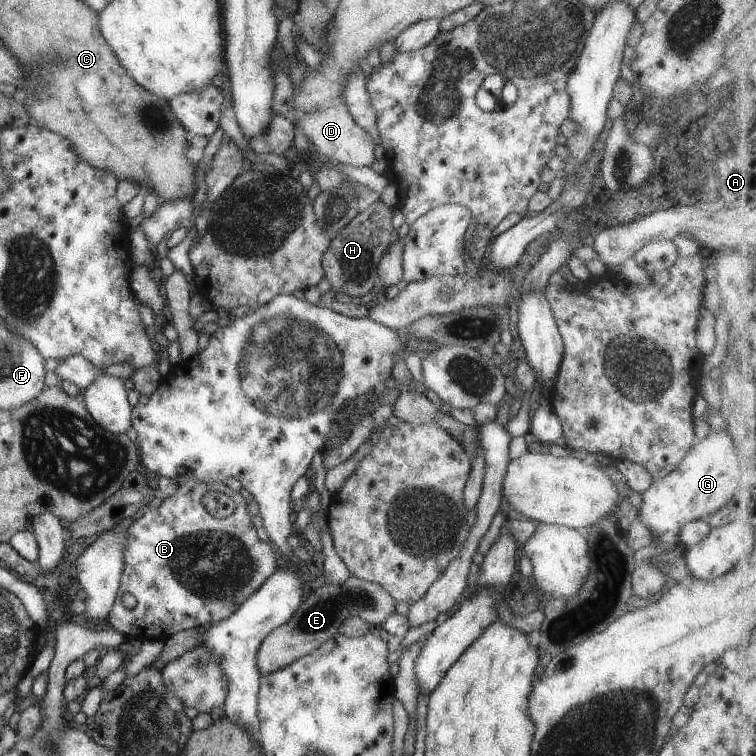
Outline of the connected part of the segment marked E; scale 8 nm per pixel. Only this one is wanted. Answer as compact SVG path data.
M349 575L343 582L325 581L307 598L303 599L289 620L271 630L261 641L256 652L256 667L261 675L281 669L300 656L315 650L328 641L341 626L344 619L355 616L375 629L394 613L396 600L377 583Z

